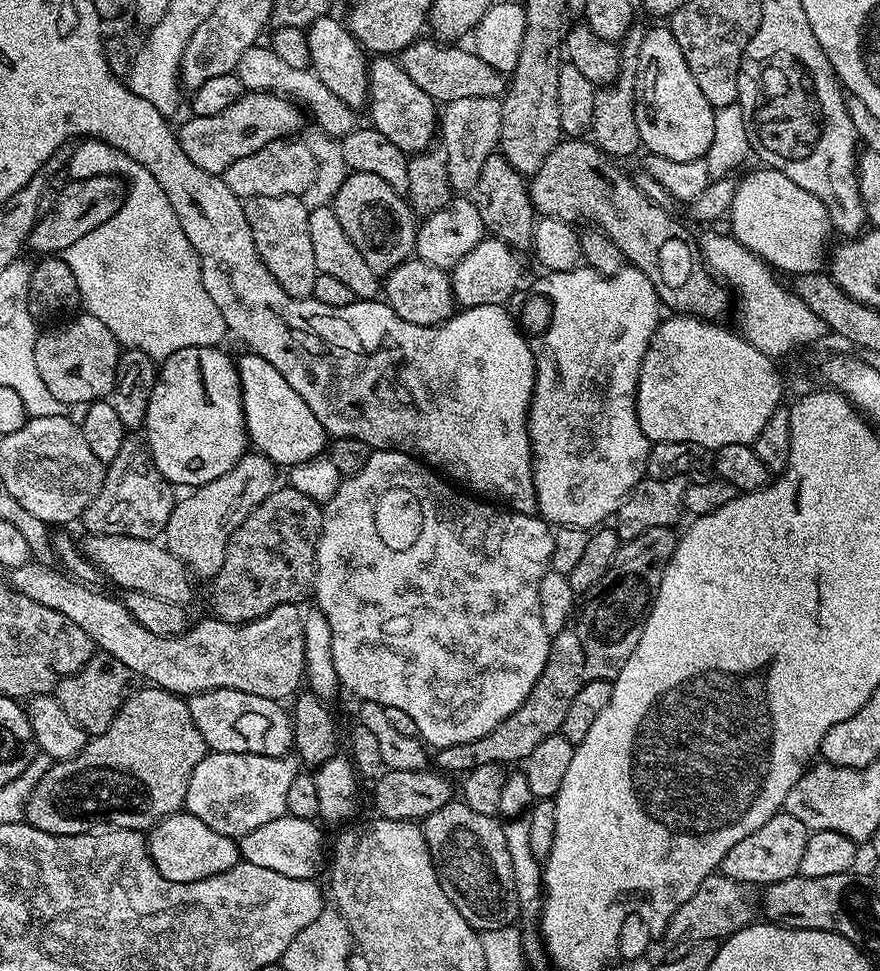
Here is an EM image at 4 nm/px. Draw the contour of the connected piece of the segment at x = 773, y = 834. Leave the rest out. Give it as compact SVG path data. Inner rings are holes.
M783 810L776 812L766 826L758 826L754 834L746 834L742 842L737 842L726 854L726 858L720 863L719 871L739 884L753 886L767 886L774 882L782 882L786 878L797 875L802 866L802 853L806 850L806 842L809 838L808 827L794 814Z

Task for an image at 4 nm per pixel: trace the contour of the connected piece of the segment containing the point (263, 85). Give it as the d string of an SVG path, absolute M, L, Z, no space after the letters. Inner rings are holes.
M253 46L246 50L238 60L235 74L242 82L245 90L250 92L274 92L278 96L287 96L289 100L302 106L307 115L309 112L316 119L314 124L317 129L335 138L342 138L358 127L357 109L346 106L346 102L342 102L342 98L338 98L338 94L333 94L320 81L315 72L308 68L294 70L294 66L282 62L282 58L278 58L278 54L274 54L271 47L260 47Z

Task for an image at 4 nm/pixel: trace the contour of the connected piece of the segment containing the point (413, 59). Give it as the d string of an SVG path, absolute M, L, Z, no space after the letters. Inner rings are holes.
M421 38L398 53L402 70L410 74L414 86L426 90L430 98L441 105L454 102L458 98L474 98L475 96L503 97L506 92L505 73L494 70L494 66L486 66L475 51L468 52L464 46L449 46L432 38Z

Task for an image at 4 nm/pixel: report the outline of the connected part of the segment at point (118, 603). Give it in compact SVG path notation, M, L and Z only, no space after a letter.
M29 562L11 569L6 579L14 590L26 594L26 598L34 598L34 602L42 602L42 606L50 606L50 610L58 610L74 626L85 630L93 645L105 655L124 662L131 672L147 683L165 689L185 698L198 693L209 692L210 689L236 689L243 693L257 694L258 697L285 701L293 697L303 685L305 679L304 654L304 617L301 607L296 604L283 603L270 610L270 614L245 621L243 624L226 623L216 616L209 616L198 623L196 621L180 636L160 638L151 634L123 604L121 599L110 598L96 592L89 585L71 578L55 567Z

